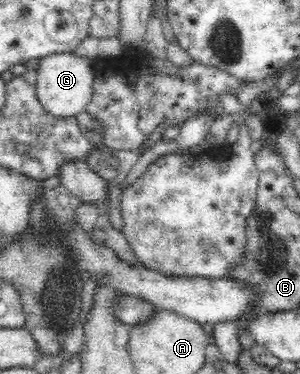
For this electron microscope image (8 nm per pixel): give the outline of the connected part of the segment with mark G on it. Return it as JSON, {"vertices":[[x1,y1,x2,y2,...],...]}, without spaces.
{"vertices":[[70,51,41,58,36,69,37,100,55,117,73,117,91,101,93,89,92,59,77,57]]}

